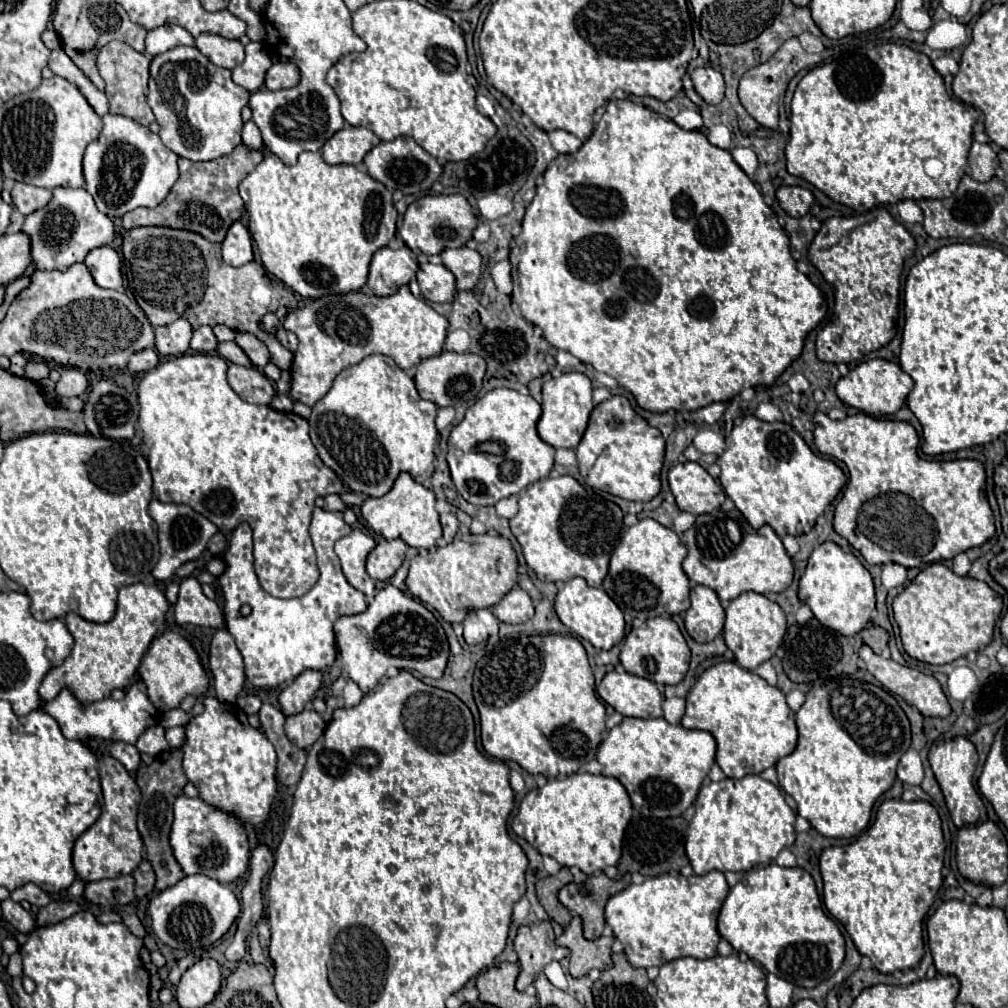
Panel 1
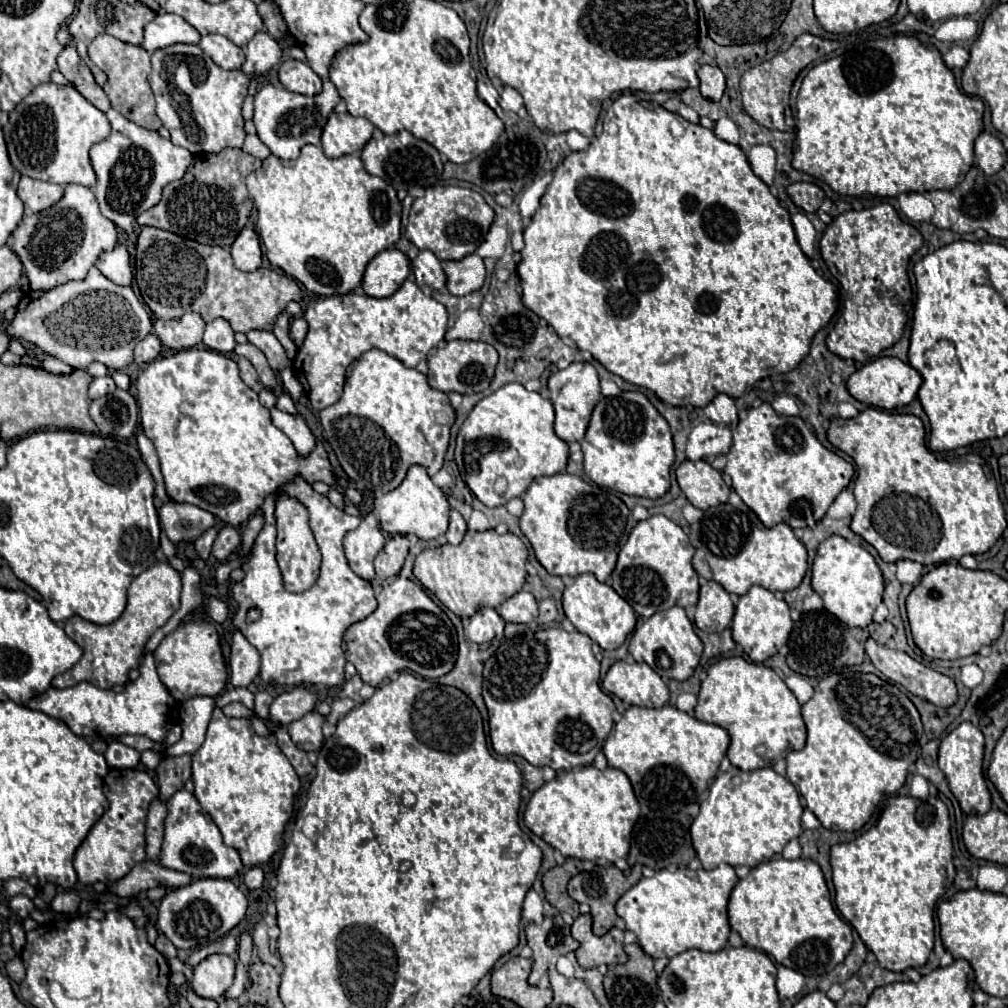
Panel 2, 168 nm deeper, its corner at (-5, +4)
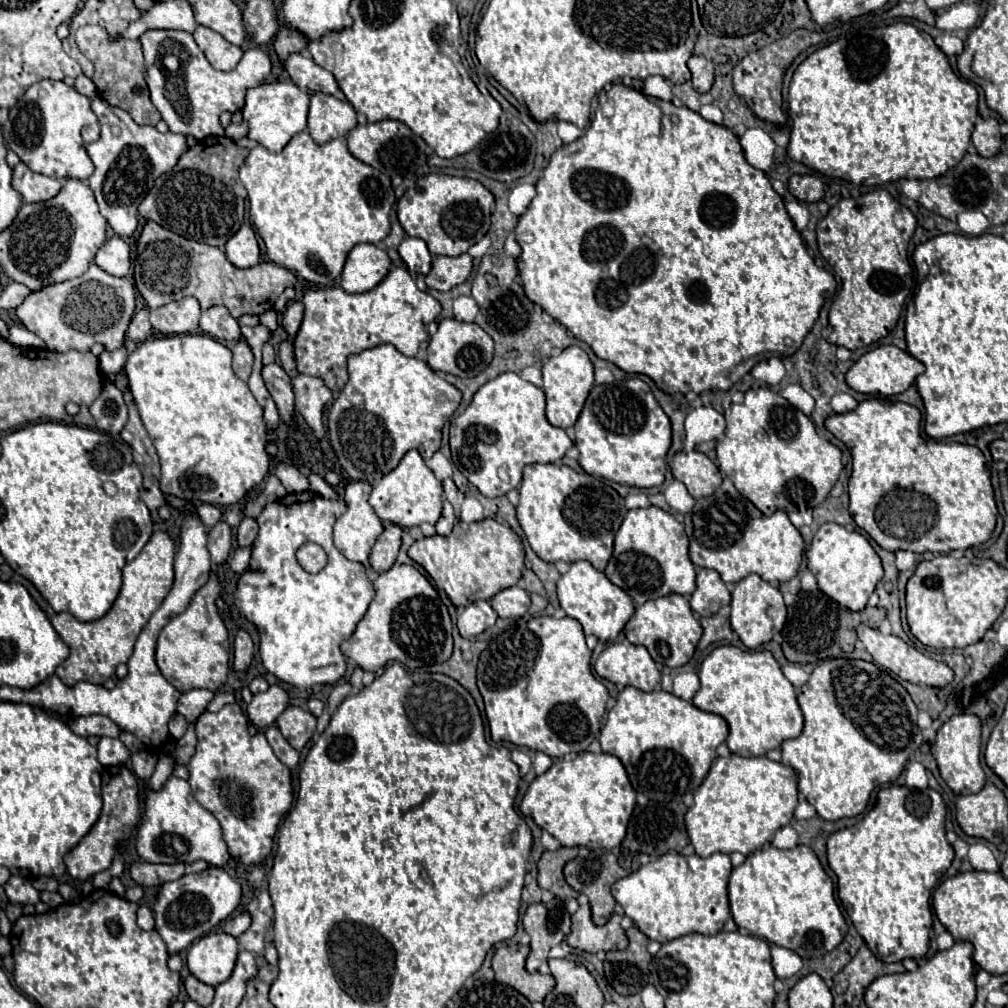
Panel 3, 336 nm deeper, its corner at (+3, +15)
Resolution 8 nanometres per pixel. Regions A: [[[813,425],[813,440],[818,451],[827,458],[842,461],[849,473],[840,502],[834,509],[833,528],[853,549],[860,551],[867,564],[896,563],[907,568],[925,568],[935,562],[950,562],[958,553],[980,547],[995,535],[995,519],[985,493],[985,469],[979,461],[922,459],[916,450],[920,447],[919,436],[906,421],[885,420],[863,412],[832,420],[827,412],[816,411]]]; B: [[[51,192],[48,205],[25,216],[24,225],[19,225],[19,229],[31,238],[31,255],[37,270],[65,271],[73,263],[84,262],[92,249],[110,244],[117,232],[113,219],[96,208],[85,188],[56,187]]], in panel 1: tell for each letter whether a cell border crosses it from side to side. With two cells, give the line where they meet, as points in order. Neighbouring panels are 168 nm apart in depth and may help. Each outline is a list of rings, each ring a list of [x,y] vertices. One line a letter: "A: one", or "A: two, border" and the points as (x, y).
A: one
B: one

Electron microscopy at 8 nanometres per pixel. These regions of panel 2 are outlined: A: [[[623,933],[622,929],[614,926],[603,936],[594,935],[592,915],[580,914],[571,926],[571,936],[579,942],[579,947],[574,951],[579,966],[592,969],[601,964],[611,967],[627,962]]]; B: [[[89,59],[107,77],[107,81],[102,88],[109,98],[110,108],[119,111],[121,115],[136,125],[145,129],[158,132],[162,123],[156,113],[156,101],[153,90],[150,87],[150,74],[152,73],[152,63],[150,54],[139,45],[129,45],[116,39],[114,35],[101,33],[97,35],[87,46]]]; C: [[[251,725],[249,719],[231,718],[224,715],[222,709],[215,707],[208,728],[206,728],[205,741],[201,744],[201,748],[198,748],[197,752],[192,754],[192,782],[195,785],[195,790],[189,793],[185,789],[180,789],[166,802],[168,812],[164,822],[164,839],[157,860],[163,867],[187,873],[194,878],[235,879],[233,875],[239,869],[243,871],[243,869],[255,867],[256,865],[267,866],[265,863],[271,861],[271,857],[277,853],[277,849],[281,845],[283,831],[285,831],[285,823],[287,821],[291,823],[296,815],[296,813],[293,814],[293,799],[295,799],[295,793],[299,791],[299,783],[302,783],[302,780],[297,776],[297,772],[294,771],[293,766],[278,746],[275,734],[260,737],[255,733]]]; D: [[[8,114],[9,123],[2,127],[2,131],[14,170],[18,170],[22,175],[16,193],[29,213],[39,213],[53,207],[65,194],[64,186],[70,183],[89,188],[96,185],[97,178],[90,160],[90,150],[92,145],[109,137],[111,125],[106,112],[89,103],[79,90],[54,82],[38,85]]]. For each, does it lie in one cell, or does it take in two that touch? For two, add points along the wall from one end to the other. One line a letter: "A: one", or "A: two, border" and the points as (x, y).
A: one
B: one
C: two, border (193, 792), (202, 810), (218, 828), (222, 841), (238, 854), (244, 868)
D: two, border (22, 176), (26, 175), (63, 186)

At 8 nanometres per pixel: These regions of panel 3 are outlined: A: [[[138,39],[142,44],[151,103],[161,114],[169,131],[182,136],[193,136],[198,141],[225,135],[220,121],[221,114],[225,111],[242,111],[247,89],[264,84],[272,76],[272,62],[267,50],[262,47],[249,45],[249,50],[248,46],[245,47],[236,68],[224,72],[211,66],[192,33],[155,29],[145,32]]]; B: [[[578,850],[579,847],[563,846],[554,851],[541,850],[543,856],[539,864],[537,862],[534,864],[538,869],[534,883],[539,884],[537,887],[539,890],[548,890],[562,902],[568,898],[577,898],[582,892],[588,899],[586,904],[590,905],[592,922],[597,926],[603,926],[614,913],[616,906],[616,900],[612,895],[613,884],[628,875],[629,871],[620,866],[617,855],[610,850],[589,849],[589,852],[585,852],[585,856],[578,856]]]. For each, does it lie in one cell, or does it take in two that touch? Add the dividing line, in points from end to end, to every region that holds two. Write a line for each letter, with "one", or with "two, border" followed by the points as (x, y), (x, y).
A: one
B: two, border (577, 856), (563, 867), (562, 873), (563, 879), (578, 893)

